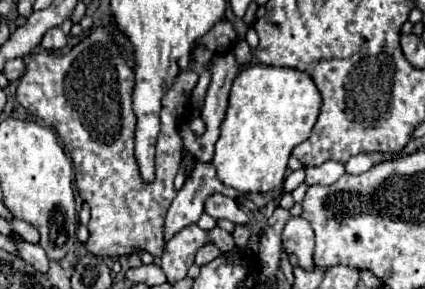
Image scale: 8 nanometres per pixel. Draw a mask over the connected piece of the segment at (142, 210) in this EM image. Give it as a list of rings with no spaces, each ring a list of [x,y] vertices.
[[[106,28],[94,30],[66,54],[38,50],[30,56],[30,64],[18,84],[18,102],[34,116],[54,128],[72,156],[74,180],[80,198],[90,204],[88,252],[98,256],[126,256],[138,250],[160,258],[164,252],[164,218],[176,196],[174,176],[184,154],[178,134],[180,122],[190,116],[190,94],[198,74],[182,72],[162,100],[162,130],[156,144],[156,180],[152,184],[140,180],[134,158],[134,126],[132,86],[134,72],[124,62],[118,44]]]

